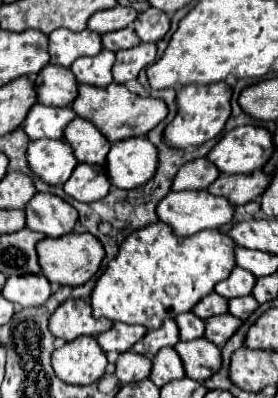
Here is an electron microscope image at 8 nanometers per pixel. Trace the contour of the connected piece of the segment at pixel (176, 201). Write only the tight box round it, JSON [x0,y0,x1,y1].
[157,191,233,237]

